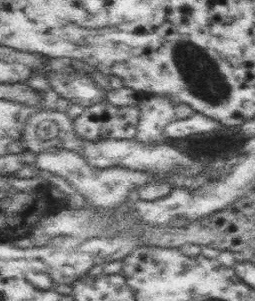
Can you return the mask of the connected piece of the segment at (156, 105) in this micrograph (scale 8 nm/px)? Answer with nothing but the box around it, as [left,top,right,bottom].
[134,97,175,144]

